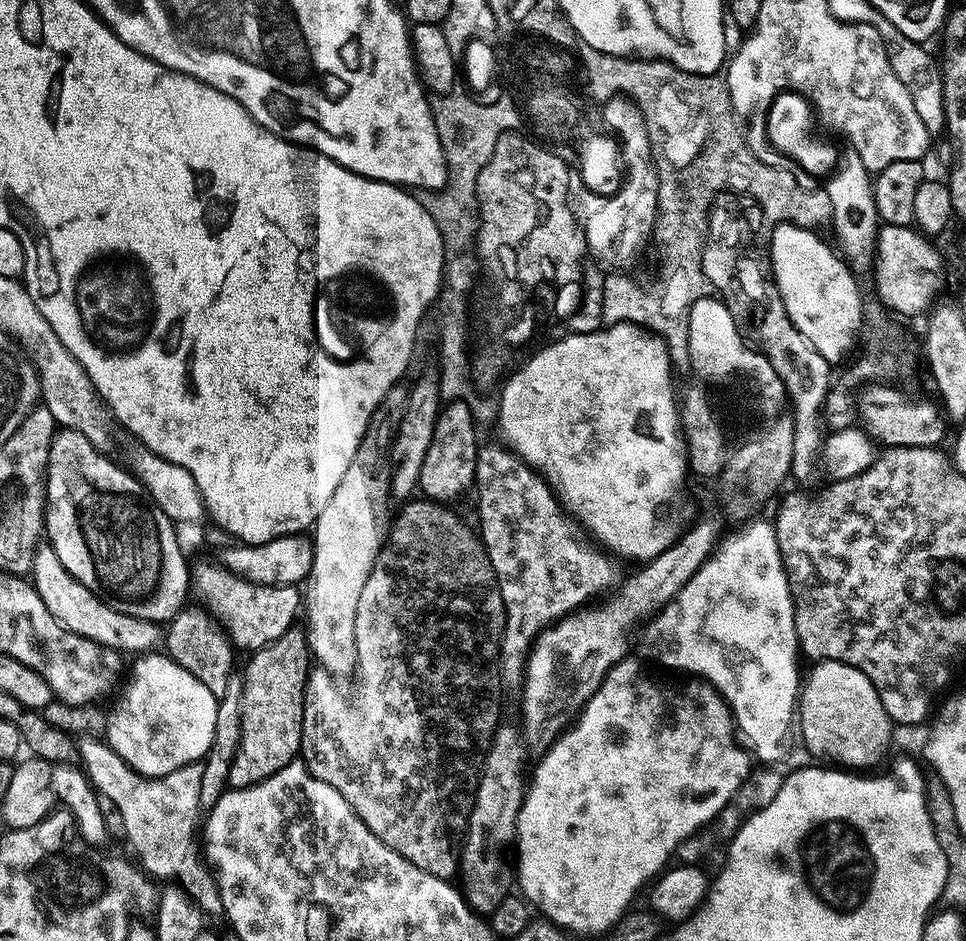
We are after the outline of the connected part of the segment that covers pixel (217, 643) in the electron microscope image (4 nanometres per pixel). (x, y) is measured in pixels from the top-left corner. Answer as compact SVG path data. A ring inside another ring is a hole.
M189 603L180 609L173 620L166 624L166 652L177 660L210 694L221 698L226 694L227 687L234 681L232 674L232 637L228 635L223 623L207 607Z

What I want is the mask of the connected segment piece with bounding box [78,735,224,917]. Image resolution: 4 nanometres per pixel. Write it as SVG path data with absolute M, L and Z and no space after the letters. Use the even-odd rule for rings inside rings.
M81 735L78 740L78 760L82 765L84 775L88 777L88 781L97 793L109 797L118 806L119 813L123 817L123 824L126 825L127 843L130 842L136 847L136 852L140 855L138 860L144 872L154 878L165 876L165 881L179 885L204 914L209 917L210 915L219 917L224 911L224 903L213 869L203 859L202 861L192 860L196 856L196 848L198 852L198 821L202 816L199 804L202 763L187 764L165 776L151 778L139 776L114 749L108 747L103 739L86 735Z

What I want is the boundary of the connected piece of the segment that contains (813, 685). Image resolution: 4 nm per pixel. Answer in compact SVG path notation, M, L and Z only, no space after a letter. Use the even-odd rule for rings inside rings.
M821 660L811 667L803 677L798 701L798 732L800 728L800 736L804 739L809 754L817 756L820 759L817 761L820 762L827 761L824 759L829 756L832 759L829 761L848 770L871 769L868 767L878 763L883 758L884 751L889 751L894 727L894 722L886 714L886 706L882 706L882 698L874 682L870 682L870 678L862 674L862 670L841 660Z

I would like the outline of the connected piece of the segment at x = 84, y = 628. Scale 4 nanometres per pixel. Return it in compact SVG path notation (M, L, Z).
M51 546L39 549L34 565L34 587L40 595L44 608L50 610L52 617L68 632L78 634L99 644L102 648L112 648L115 652L127 654L148 654L159 649L162 644L162 628L155 620L134 618L130 614L122 614L114 610L104 600L98 599L82 582L75 580L58 562L58 554Z

